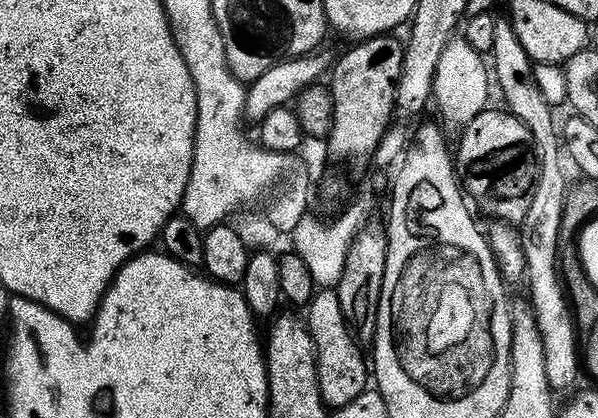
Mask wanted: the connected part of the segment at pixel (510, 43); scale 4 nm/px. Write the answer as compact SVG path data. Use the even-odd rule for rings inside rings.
M501 16L495 18L494 45L489 53L493 78L501 90L504 107L518 117L532 132L533 145L538 159L538 178L535 184L529 210L520 222L519 231L525 260L525 282L529 284L531 313L540 332L550 391L559 400L566 400L576 395L578 370L581 362L575 346L577 328L574 324L572 310L568 303L566 291L558 272L559 246L558 230L569 187L561 166L561 140L553 122L552 107L538 90L533 80L533 62L527 55L525 47L519 42L514 23Z

